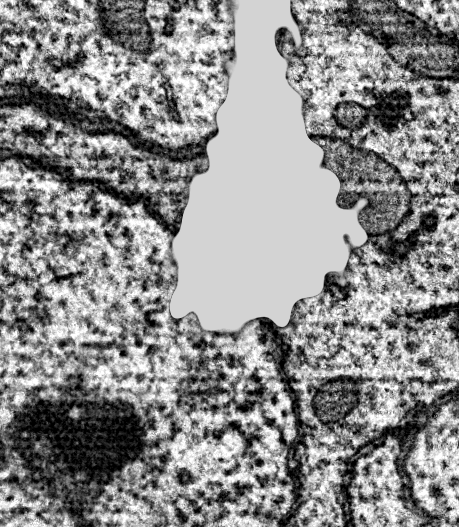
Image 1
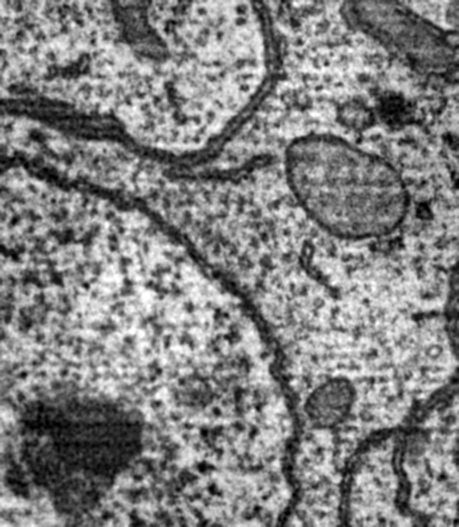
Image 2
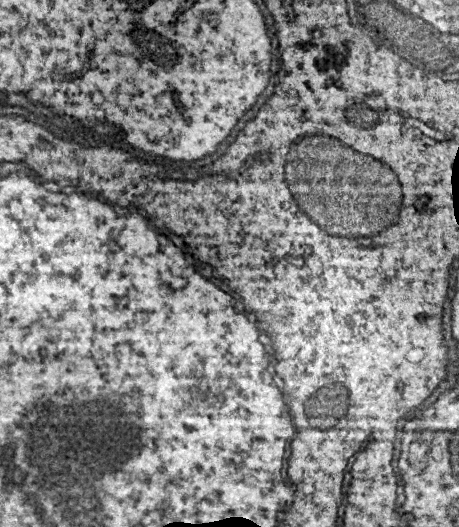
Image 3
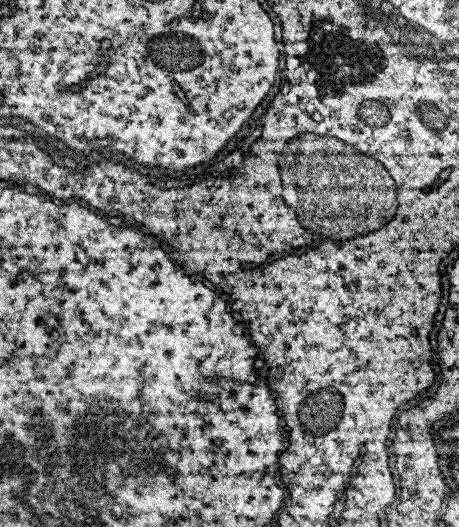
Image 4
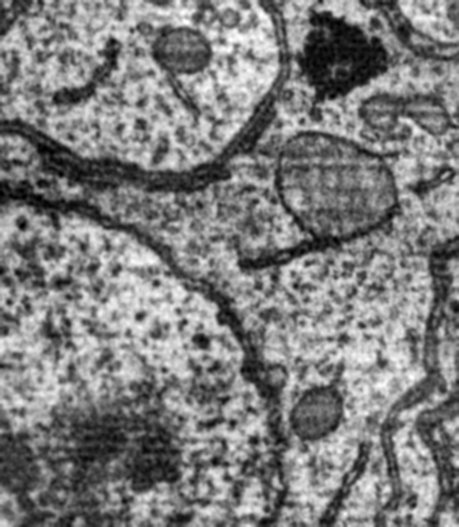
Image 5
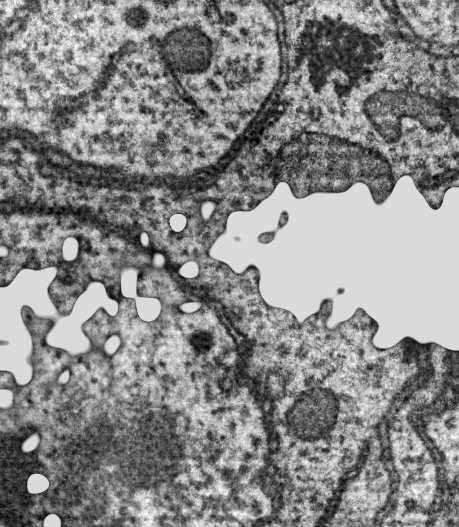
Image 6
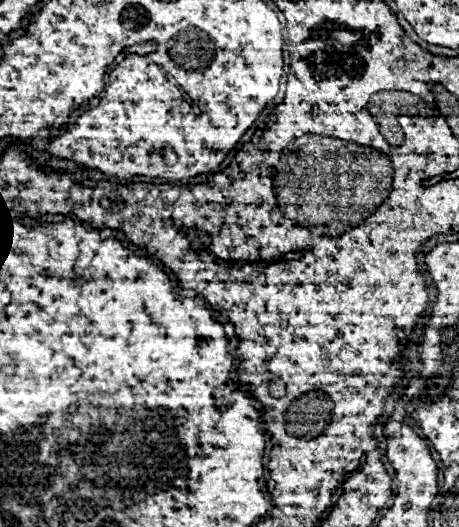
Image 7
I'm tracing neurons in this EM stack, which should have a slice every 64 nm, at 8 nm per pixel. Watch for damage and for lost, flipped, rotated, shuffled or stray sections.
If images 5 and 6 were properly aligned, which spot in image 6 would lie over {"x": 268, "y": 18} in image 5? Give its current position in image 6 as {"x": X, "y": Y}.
{"x": 268, "y": 18}

